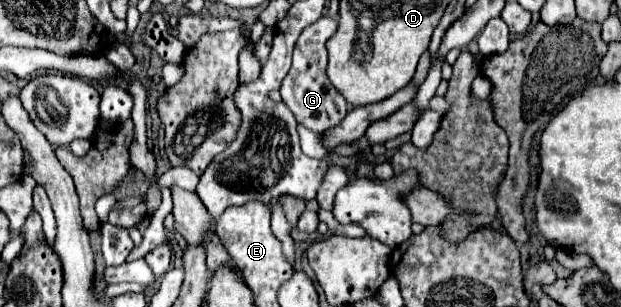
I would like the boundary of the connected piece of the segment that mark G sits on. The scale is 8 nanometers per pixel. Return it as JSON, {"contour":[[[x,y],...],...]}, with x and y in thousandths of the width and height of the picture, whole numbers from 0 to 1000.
{"contour":[[[515,55],[506,81],[486,101],[477,153],[473,153],[473,192],[464,244],[454,264],[451,309],[461,349],[473,368],[477,394],[499,420],[502,433],[522,433],[525,420],[544,407],[554,375],[560,368],[560,336],[554,316],[538,290],[538,277],[525,251],[525,134],[541,101],[544,75],[531,55]]]}

